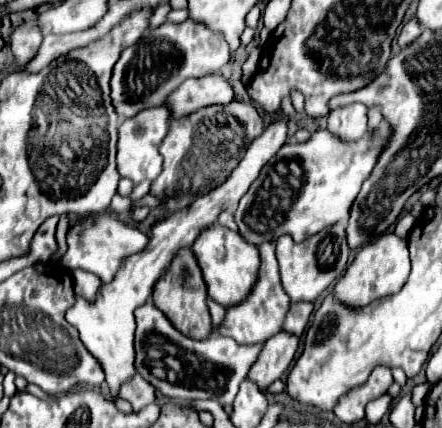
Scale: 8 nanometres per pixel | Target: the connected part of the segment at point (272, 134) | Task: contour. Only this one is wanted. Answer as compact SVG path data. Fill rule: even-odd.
M278 114L266 128L264 132L248 146L244 158L240 160L238 168L234 168L234 172L230 174L230 178L210 190L208 194L196 198L190 206L172 212L168 218L164 218L162 222L158 222L152 228L150 234L150 242L146 244L146 248L138 254L128 256L120 270L116 272L114 280L110 284L102 284L98 290L98 300L88 302L84 298L76 298L76 304L72 308L68 308L66 312L66 320L78 330L82 344L88 348L88 352L98 358L98 362L102 364L102 370L106 374L106 382L110 386L112 396L116 398L116 392L120 388L122 382L130 380L134 370L134 310L138 306L142 306L150 294L152 294L152 286L158 280L158 276L162 276L162 272L168 268L170 260L174 258L176 250L182 246L190 246L192 240L198 236L198 232L210 224L216 222L218 214L226 208L236 208L240 198L248 192L250 184L258 178L262 166L286 144L288 140L288 114Z

